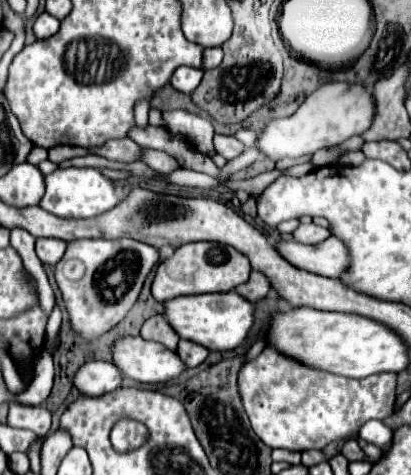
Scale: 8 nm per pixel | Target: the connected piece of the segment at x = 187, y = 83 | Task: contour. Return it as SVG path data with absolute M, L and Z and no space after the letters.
M179 67L179 69L175 69L175 73L171 77L171 85L181 93L193 93L197 89L197 85L201 83L201 77L203 77L203 69Z

